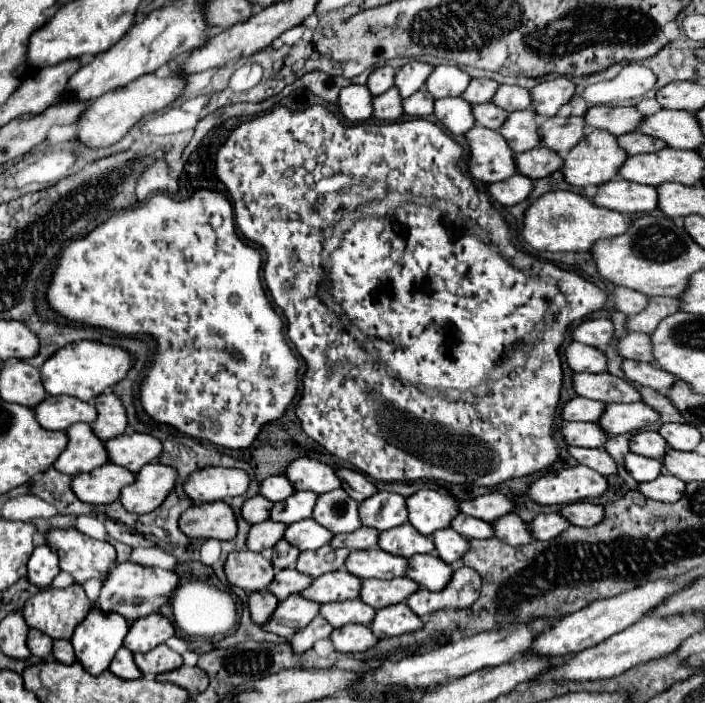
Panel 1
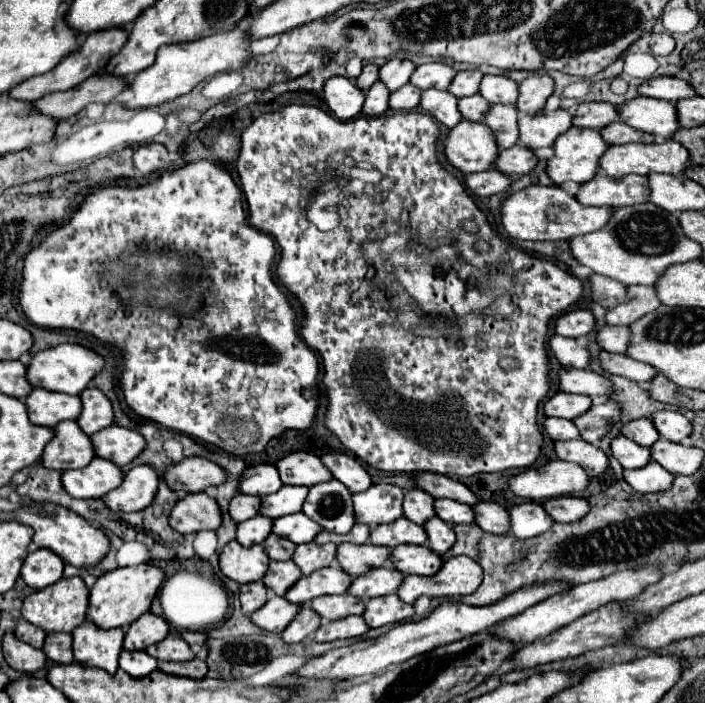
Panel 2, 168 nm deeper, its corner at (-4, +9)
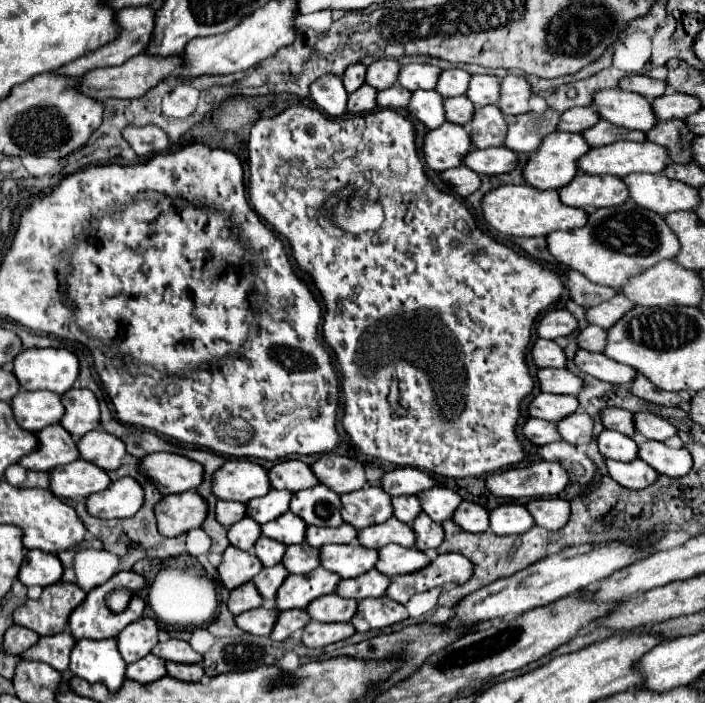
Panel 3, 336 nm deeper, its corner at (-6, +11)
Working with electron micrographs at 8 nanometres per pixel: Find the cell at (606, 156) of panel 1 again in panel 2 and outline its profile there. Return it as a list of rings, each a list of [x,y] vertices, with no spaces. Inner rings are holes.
[[[573,126],[555,142],[555,156],[547,162],[547,174],[555,184],[589,182],[597,170],[599,160],[609,148],[599,130]]]

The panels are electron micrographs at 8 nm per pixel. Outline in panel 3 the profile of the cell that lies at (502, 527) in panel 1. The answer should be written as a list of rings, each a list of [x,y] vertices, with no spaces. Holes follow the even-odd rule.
[[[461,502],[451,520],[465,532],[487,532],[489,528],[489,512],[473,502]]]

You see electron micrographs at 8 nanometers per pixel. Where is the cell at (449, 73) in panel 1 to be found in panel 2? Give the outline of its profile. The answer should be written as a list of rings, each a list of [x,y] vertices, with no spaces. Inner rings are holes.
[[[431,62],[417,66],[417,70],[411,76],[411,84],[415,84],[421,90],[437,88],[437,90],[447,90],[449,82],[453,82],[457,70],[451,68],[445,62]]]

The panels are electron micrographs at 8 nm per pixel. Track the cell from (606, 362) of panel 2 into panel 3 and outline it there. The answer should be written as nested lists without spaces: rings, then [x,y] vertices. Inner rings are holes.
[[[579,350],[575,354],[575,366],[597,378],[603,382],[611,382],[611,384],[631,384],[631,380],[635,378],[635,370],[627,368],[611,358],[607,358],[605,354],[597,354],[597,352],[587,352],[587,350]]]

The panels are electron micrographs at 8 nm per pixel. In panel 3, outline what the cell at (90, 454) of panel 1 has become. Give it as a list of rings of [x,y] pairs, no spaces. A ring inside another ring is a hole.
[[[61,424],[43,428],[37,434],[37,438],[39,438],[37,450],[33,450],[31,454],[23,456],[23,460],[19,460],[19,464],[27,470],[49,472],[51,468],[69,464],[79,458],[77,442],[73,440],[73,436],[67,430],[61,428]]]

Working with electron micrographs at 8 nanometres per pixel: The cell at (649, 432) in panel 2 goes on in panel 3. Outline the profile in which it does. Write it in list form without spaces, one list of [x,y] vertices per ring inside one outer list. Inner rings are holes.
[[[605,408],[601,412],[601,422],[609,430],[617,430],[621,434],[627,434],[629,438],[635,438],[635,426],[633,426],[633,414],[623,408]]]

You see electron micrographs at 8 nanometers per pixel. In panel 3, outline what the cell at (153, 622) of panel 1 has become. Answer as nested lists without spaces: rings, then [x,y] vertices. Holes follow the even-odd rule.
[[[141,618],[131,622],[119,636],[117,636],[117,650],[127,664],[141,660],[151,652],[151,648],[159,642],[157,636],[159,628],[155,618]]]

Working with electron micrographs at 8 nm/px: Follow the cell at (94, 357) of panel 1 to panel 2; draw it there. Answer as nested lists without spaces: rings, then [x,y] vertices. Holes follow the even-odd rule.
[[[67,342],[55,348],[37,352],[27,366],[27,380],[35,388],[45,388],[51,392],[65,392],[65,394],[81,394],[81,390],[85,390],[91,384],[91,378],[95,378],[101,372],[101,366],[105,366],[105,358],[101,354],[81,344]]]

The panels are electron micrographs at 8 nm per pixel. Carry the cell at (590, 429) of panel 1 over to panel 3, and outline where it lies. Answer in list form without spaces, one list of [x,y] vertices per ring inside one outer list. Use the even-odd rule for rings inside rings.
[[[529,418],[525,422],[523,436],[531,440],[535,446],[543,446],[543,444],[559,440],[559,432],[555,430],[555,424],[547,420],[537,420],[537,418]]]

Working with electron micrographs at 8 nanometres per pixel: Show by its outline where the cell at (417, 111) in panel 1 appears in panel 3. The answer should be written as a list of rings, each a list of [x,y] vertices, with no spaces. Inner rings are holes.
[[[393,84],[387,90],[379,90],[377,92],[377,106],[379,108],[405,108],[409,104],[411,92],[407,92],[407,88]]]

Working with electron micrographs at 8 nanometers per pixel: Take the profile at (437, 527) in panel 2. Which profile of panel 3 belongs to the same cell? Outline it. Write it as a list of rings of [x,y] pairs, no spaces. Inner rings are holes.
[[[419,514],[415,520],[413,520],[413,532],[415,532],[415,546],[417,550],[425,552],[425,550],[435,550],[441,542],[443,542],[443,528],[441,524],[429,520],[427,514]]]

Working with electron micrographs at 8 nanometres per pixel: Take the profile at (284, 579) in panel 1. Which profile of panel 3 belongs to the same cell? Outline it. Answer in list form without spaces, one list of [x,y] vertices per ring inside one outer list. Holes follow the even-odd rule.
[[[277,564],[277,566],[271,566],[271,568],[263,568],[257,576],[255,576],[255,586],[259,590],[259,594],[265,598],[265,600],[273,600],[275,598],[275,592],[279,590],[279,584],[283,584],[283,580],[287,578],[287,570],[283,568],[283,564]]]

